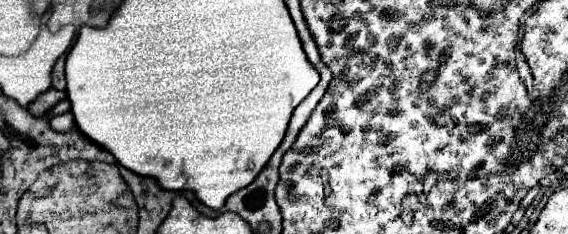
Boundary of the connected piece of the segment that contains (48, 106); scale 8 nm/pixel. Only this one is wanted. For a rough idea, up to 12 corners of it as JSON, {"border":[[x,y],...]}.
{"border":[[49,89],[35,103],[31,113],[43,115],[59,101],[67,99],[65,91]]}

